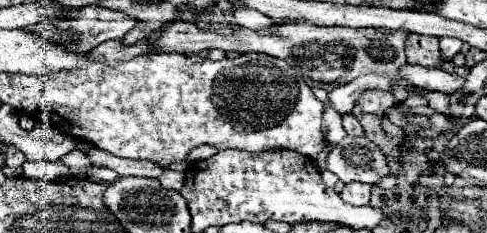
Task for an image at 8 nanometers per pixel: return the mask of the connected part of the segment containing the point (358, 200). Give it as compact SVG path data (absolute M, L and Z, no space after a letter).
M350 182L340 192L340 198L352 206L366 206L370 202L370 190L372 186L364 182Z

